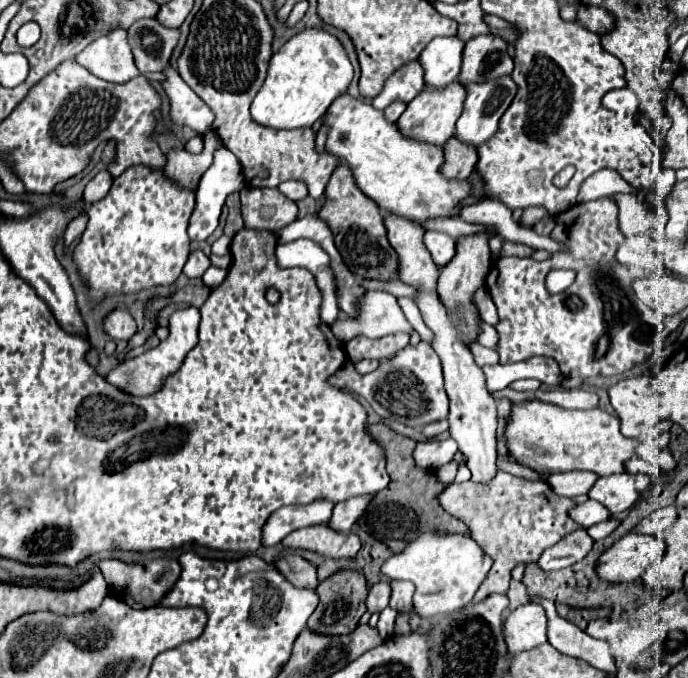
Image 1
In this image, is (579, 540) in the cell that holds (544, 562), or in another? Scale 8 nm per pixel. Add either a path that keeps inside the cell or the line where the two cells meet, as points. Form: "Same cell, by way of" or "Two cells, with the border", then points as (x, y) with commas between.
Same cell, by way of (549, 551), (570, 542), (577, 538)

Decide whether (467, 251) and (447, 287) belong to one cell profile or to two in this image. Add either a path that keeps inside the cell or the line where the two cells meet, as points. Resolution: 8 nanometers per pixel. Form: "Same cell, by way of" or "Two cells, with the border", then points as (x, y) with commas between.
Same cell, by way of (453, 269)

